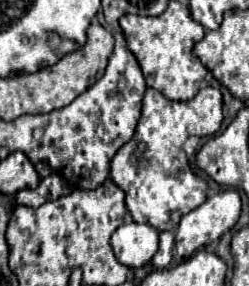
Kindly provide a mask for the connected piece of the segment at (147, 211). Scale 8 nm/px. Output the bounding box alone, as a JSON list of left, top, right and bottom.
[110,87,222,231]

